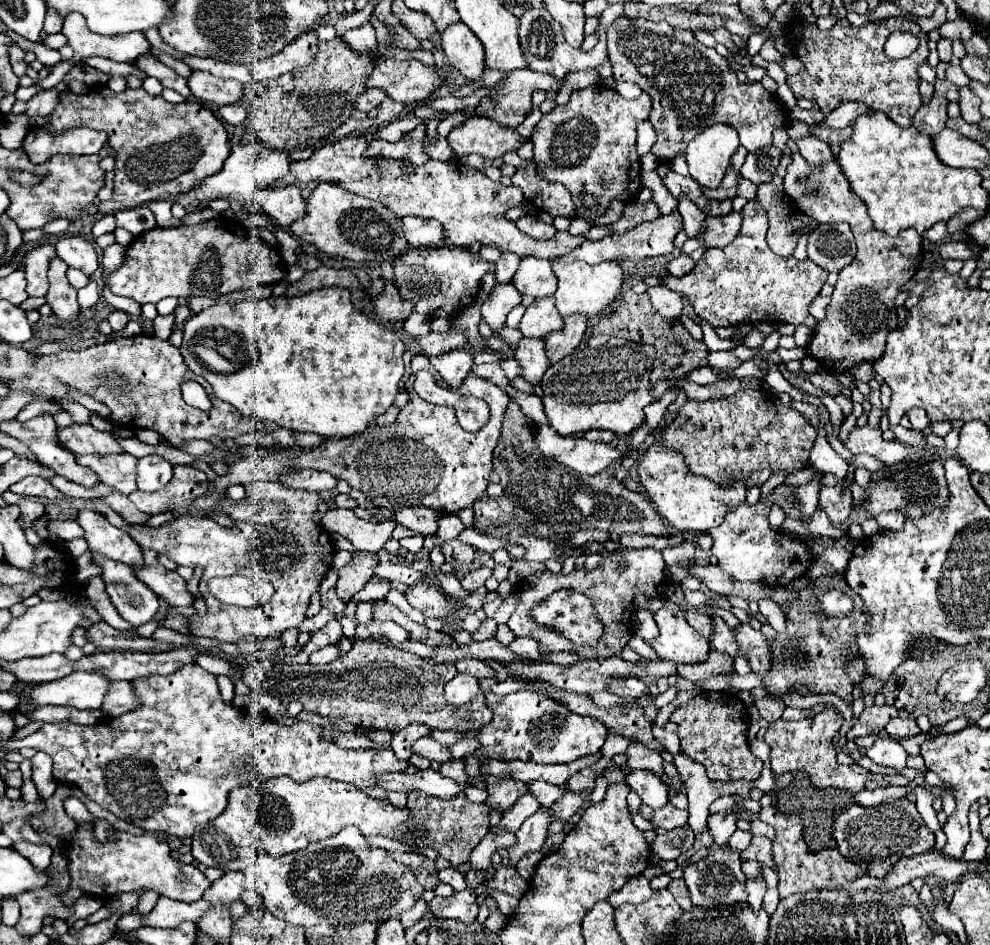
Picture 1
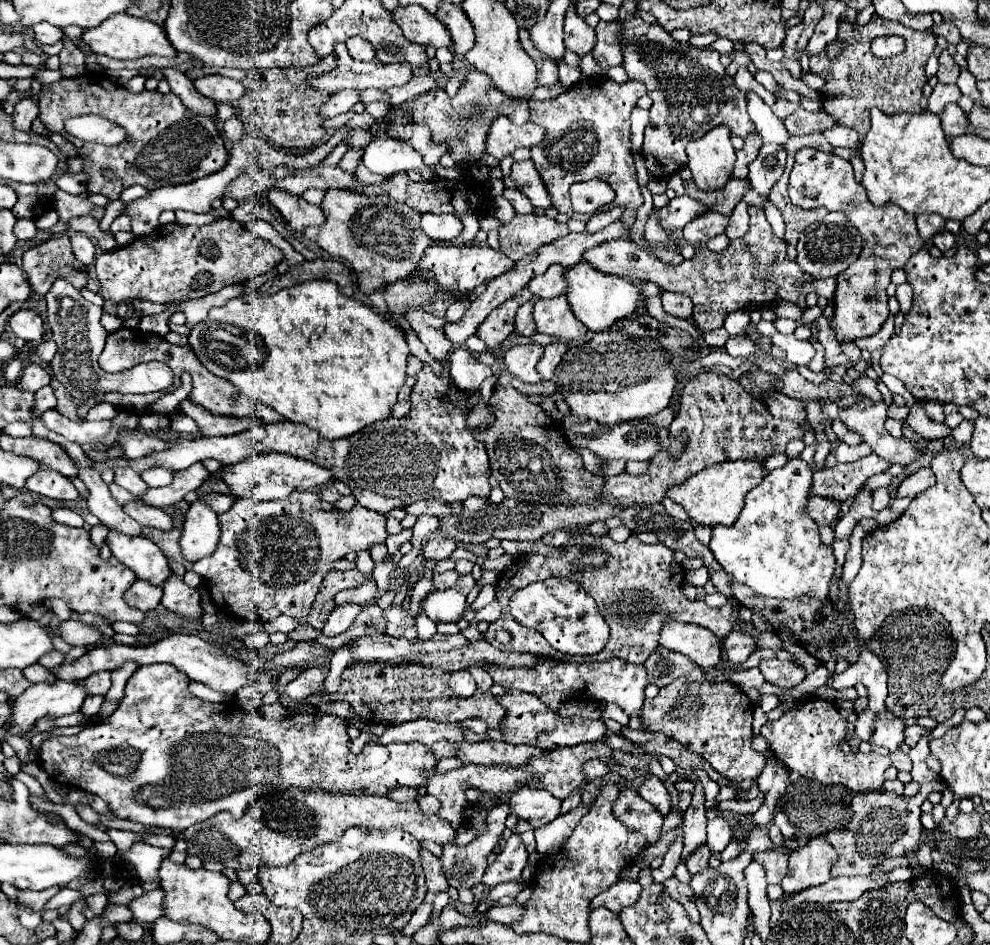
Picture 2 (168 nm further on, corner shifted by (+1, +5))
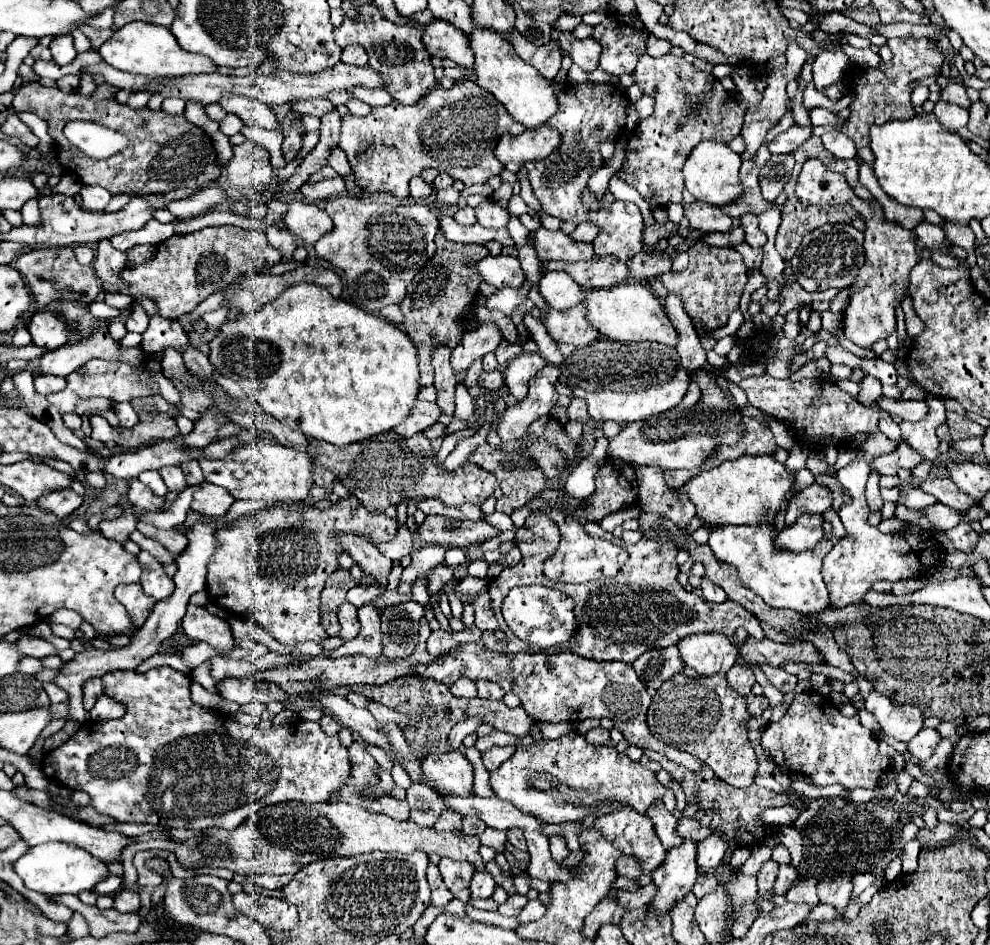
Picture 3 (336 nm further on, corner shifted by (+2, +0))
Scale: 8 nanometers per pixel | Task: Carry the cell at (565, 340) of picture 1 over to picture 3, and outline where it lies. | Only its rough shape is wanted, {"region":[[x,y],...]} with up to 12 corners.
{"region":[[548,364],[526,400],[498,416],[502,442],[522,438],[558,402],[558,368]]}

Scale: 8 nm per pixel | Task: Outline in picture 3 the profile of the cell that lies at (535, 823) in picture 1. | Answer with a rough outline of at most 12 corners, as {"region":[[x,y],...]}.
{"region":[[474,872],[472,898],[490,898],[496,888],[488,872]]}

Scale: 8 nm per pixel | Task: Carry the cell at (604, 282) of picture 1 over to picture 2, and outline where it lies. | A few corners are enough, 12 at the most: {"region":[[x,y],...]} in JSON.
{"region":[[581,261],[563,273],[589,331],[643,307],[641,289]]}

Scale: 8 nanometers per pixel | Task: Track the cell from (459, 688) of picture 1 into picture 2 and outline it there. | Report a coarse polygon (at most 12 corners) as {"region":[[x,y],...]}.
{"region":[[453,671],[449,687],[457,697],[477,689],[469,671]]}

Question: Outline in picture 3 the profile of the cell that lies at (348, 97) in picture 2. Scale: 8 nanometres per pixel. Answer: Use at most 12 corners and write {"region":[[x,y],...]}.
{"region":[[326,98],[292,100],[298,114],[322,116],[332,108]]}

